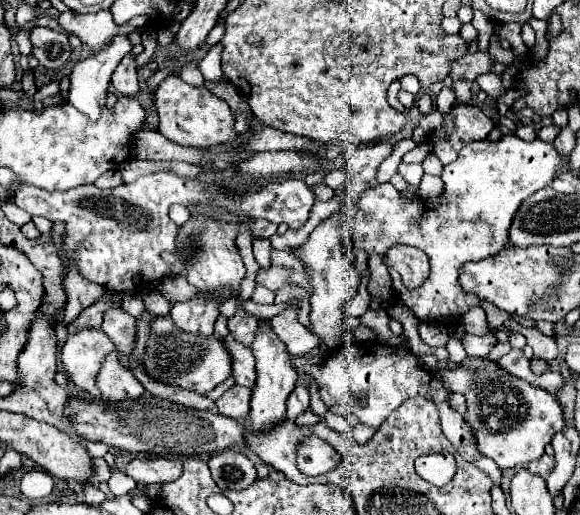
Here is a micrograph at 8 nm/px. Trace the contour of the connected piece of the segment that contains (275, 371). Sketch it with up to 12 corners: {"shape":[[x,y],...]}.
{"shape":[[270,322],[252,342],[254,430],[286,416],[298,374]]}

